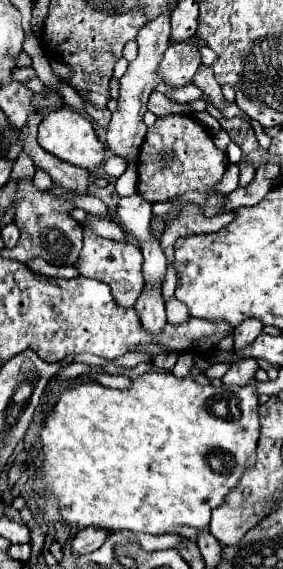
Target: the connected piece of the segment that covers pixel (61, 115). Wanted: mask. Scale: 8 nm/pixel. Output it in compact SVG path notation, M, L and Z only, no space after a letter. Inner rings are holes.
M70 109L52 111L42 119L40 129L38 129L38 143L44 151L56 155L58 159L84 167L84 169L94 169L104 163L104 145L98 141L92 129L92 123L84 115L74 113Z

